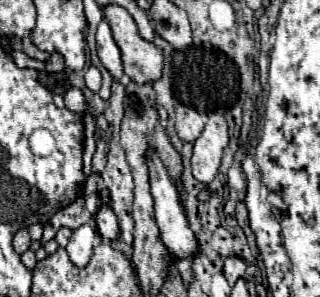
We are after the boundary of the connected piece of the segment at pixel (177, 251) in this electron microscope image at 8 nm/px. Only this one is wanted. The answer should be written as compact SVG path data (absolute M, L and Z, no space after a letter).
M148 151L148 169L150 169L150 185L152 185L152 197L154 197L154 215L156 215L156 223L160 227L162 241L168 247L172 257L192 259L198 253L198 239L188 225L184 207L180 203L180 195L176 191L176 185L170 181L166 167L162 165L162 161L158 159L158 155L154 151Z

